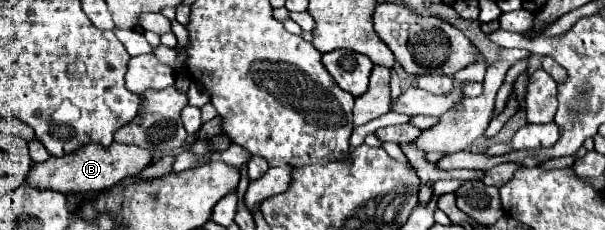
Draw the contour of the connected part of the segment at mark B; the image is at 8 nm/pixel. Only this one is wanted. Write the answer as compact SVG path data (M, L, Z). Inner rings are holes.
M112 142L108 148L98 144L82 146L78 152L72 152L68 156L50 156L46 162L38 162L30 166L30 172L26 176L26 184L38 188L38 190L54 190L62 194L86 194L86 192L100 192L106 188L112 188L122 178L140 174L148 164L152 162L150 150L142 150L138 146L124 146Z

